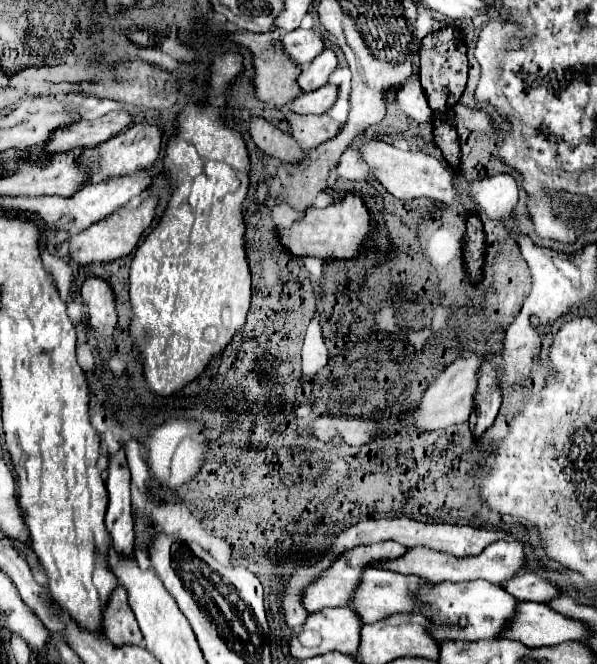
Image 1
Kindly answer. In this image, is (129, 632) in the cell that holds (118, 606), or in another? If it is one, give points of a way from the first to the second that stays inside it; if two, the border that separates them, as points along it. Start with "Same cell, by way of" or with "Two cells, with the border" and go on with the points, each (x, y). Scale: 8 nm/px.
Same cell, by way of (125, 620)

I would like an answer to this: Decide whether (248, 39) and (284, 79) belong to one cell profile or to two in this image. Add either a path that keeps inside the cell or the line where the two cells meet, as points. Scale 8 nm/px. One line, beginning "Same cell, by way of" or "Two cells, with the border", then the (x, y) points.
Same cell, by way of (270, 59)

